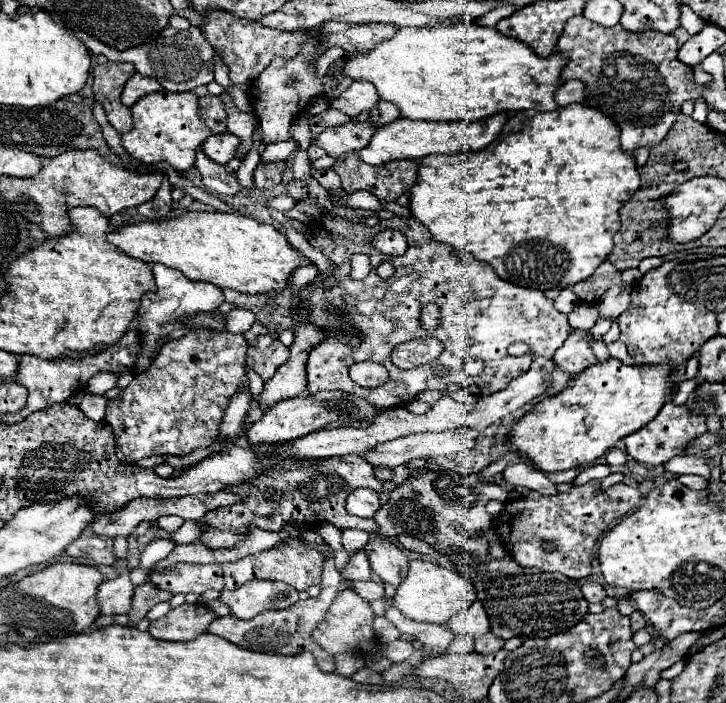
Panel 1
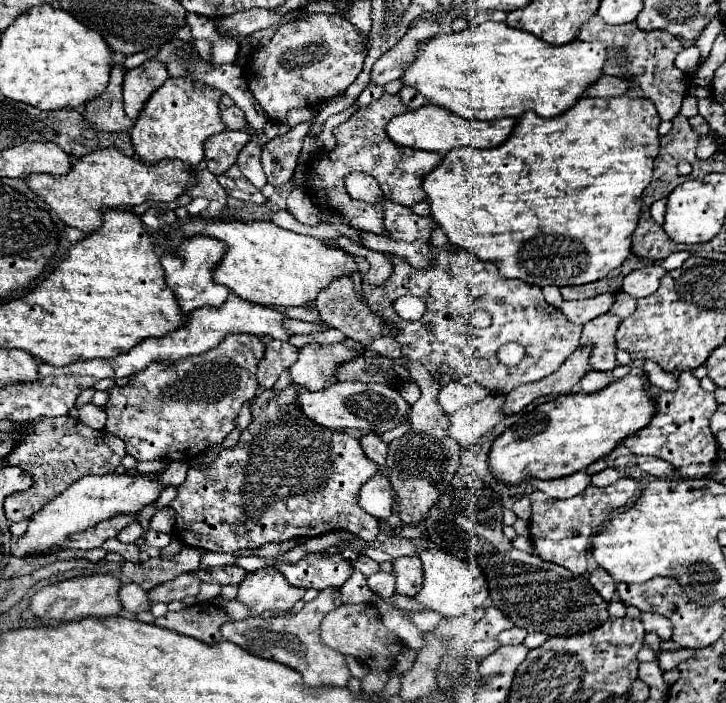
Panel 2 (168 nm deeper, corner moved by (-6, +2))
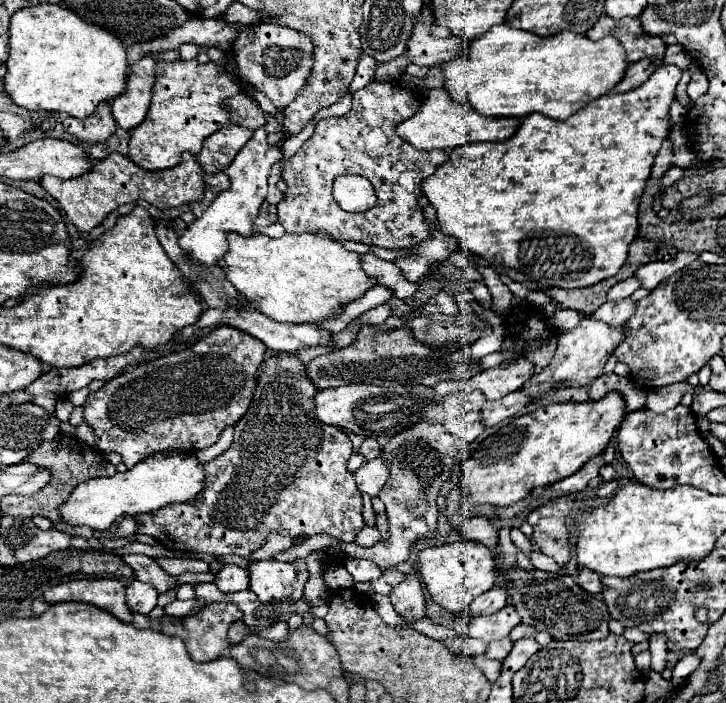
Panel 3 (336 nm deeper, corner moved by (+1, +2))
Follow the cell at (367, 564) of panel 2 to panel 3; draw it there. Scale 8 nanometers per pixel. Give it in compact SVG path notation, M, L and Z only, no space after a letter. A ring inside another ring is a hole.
M350 557L344 563L344 567L350 571L350 575L354 577L356 583L358 581L372 581L372 579L376 579L376 577L382 575L380 567L376 563L372 563L372 561L368 561L368 559L352 559Z

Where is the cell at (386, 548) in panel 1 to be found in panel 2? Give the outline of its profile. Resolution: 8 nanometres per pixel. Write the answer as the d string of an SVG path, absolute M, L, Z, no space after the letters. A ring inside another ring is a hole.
M399 557L393 561L393 573L397 577L397 593L415 597L423 585L423 569L419 557Z

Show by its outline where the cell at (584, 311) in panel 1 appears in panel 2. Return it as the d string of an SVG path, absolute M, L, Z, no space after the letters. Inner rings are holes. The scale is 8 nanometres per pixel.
M597 295L593 299L583 299L583 301L565 301L561 307L561 313L565 315L567 321L585 325L591 319L607 313L615 301L615 295Z

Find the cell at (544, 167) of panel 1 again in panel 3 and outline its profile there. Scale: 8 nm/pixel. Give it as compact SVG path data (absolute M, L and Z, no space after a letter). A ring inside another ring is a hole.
M662 65L652 73L652 77L642 83L640 87L628 91L628 93L608 93L604 97L588 101L584 109L578 109L572 117L566 121L554 121L544 115L528 115L520 121L516 133L502 143L470 143L464 147L456 147L450 151L448 161L436 169L434 175L430 175L422 183L422 193L428 197L430 205L436 209L440 231L444 235L452 235L458 239L460 249L468 249L470 253L490 261L500 263L504 267L516 269L524 273L530 281L540 283L542 287L560 287L560 289L576 289L576 287L588 287L594 283L600 283L612 275L618 273L618 269L624 265L628 255L628 245L638 235L638 203L646 185L646 179L650 175L650 167L654 163L654 155L658 153L664 137L668 137L670 125L668 125L668 109L674 101L676 85L682 77L682 69L676 65Z

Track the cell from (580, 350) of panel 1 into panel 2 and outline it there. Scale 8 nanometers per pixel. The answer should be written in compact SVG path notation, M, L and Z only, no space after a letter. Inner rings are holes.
M603 313L601 317L595 317L583 327L583 341L593 343L593 353L591 353L591 369L595 371L613 371L615 369L615 355L617 355L617 343L615 343L615 333L619 329L621 317Z

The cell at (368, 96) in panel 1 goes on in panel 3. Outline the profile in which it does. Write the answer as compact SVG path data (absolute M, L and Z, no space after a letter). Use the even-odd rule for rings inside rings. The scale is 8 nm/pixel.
M424 5L424 9L420 11L420 15L414 23L412 35L406 41L406 55L408 55L410 63L430 67L434 63L454 59L466 49L466 45L468 45L466 39L460 39L460 37L446 37L446 39L434 37L432 35L434 25L436 23L434 23L434 17L432 17L432 9L428 5Z

